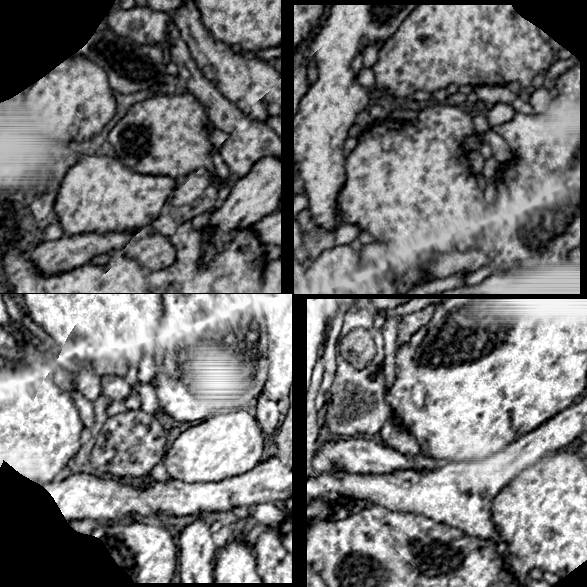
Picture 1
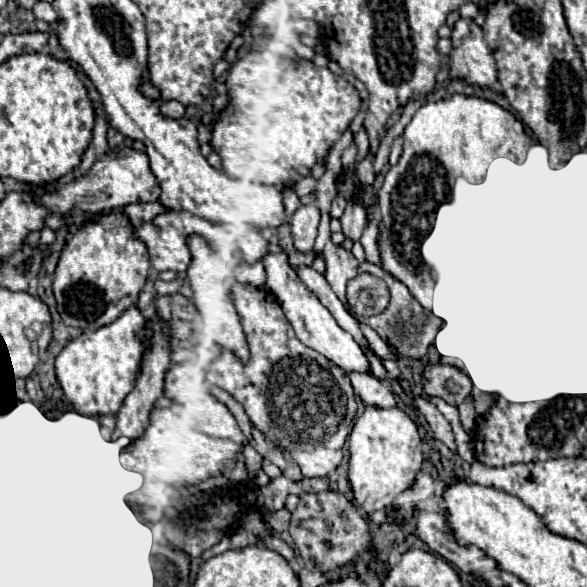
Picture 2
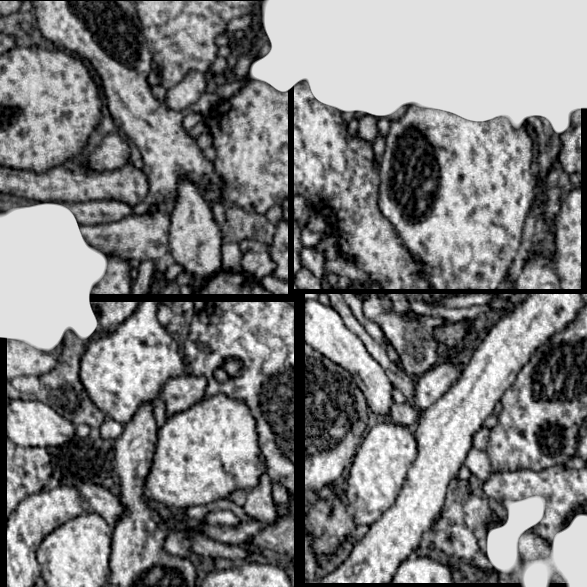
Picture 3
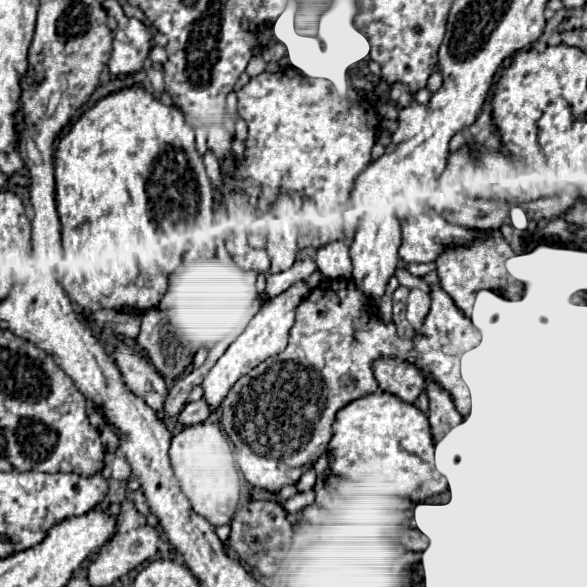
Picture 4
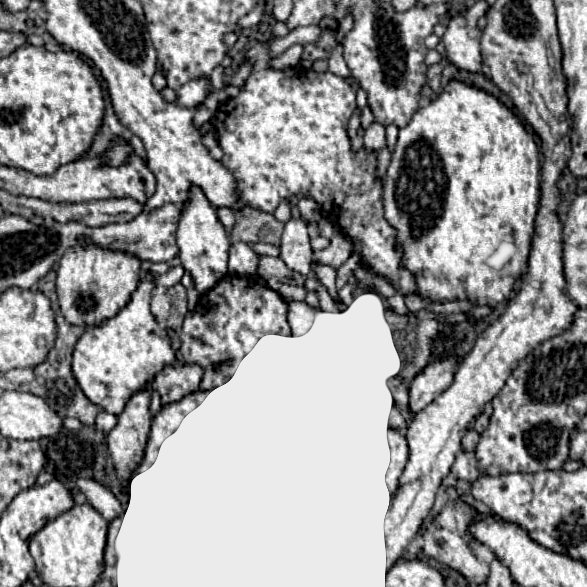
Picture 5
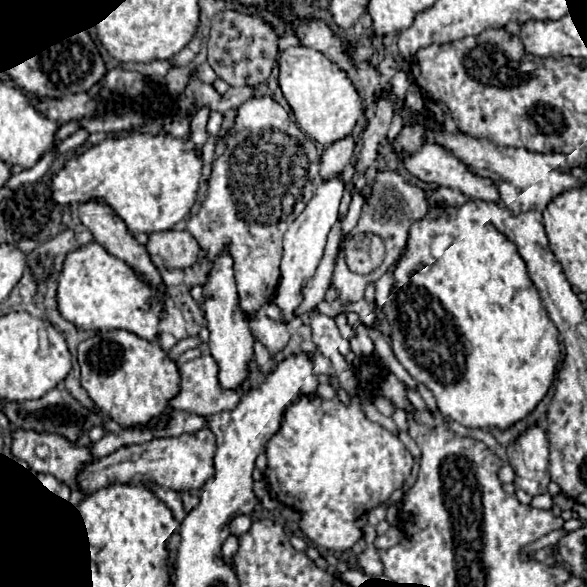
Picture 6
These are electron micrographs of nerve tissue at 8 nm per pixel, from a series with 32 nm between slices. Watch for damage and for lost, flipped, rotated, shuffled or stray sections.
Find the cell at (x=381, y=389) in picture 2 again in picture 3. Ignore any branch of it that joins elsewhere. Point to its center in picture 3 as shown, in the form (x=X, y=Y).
(x=403, y=415)

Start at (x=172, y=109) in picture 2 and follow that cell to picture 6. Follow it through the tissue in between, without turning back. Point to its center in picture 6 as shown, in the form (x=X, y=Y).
(x=240, y=525)

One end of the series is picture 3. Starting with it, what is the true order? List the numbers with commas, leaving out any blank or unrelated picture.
3, 5, 4, 1, 6, 2

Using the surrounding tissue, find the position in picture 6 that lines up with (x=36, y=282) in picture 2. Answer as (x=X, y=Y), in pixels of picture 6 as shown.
(x=68, y=394)

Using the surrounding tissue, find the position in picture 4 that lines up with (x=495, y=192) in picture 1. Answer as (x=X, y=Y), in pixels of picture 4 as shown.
(x=253, y=64)

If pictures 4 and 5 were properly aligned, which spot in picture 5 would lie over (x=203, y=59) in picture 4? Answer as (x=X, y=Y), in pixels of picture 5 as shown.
(x=390, y=60)

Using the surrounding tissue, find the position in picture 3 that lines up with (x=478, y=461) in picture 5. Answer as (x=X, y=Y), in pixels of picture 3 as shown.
(x=489, y=457)

